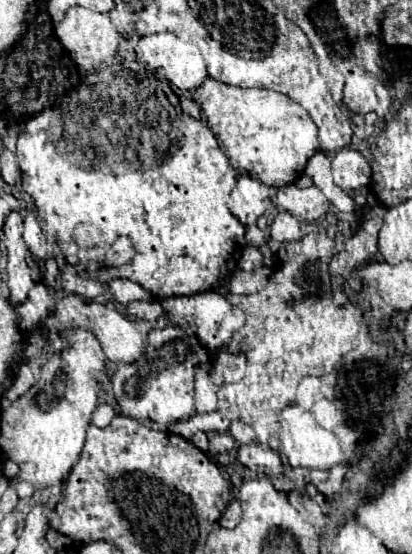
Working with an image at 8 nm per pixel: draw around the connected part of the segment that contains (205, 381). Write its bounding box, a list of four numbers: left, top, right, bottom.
[193,364,217,412]

